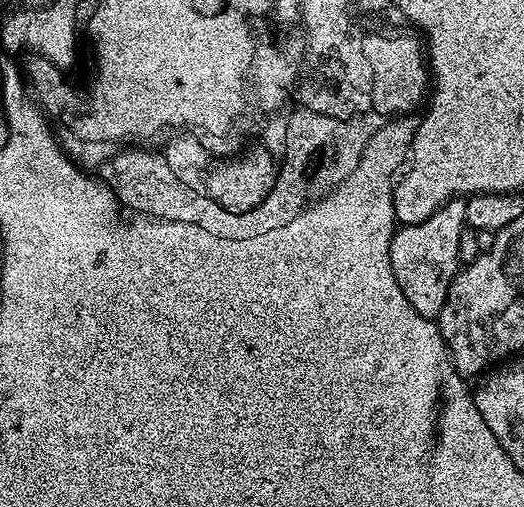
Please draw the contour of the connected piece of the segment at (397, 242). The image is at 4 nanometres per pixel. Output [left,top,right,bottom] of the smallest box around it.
[390,197,465,319]

